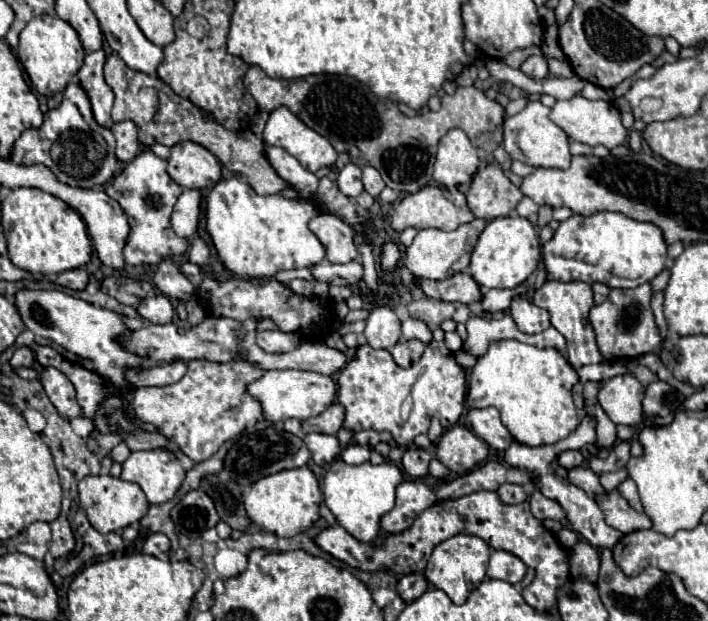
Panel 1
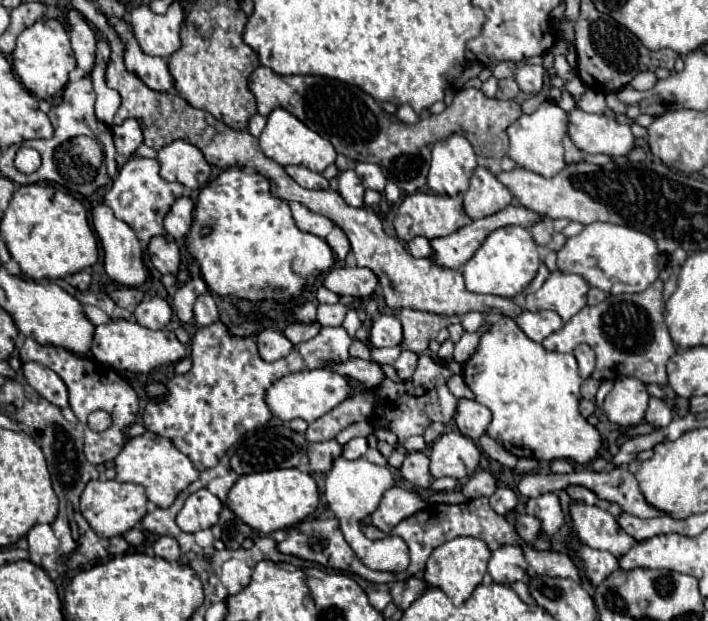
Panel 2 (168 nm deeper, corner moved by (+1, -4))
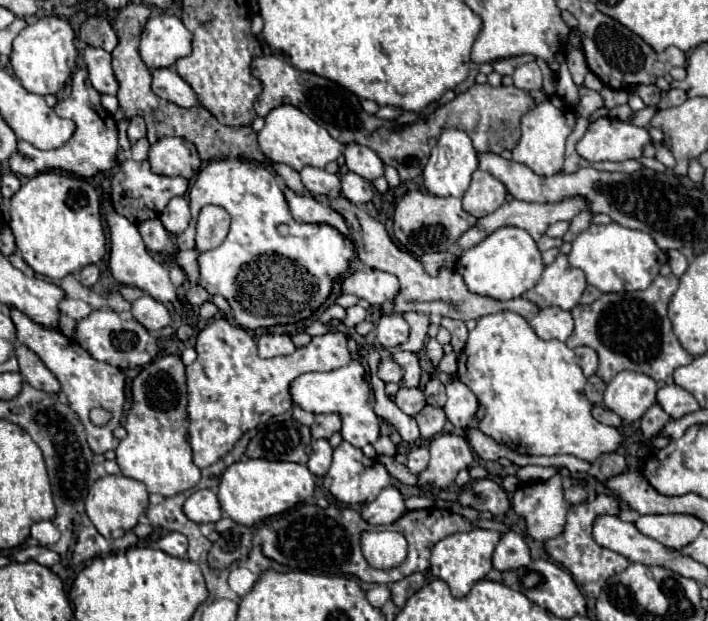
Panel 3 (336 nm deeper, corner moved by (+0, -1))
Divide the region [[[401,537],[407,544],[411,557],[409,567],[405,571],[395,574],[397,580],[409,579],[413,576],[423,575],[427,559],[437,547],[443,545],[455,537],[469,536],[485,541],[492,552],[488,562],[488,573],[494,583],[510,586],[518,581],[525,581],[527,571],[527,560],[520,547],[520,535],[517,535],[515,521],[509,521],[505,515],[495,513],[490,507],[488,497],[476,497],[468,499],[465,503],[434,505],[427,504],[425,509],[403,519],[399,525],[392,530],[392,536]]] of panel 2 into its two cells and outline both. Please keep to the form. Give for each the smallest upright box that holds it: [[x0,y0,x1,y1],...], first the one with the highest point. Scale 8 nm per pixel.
[[392,497,521,580],[488,545,527,586]]

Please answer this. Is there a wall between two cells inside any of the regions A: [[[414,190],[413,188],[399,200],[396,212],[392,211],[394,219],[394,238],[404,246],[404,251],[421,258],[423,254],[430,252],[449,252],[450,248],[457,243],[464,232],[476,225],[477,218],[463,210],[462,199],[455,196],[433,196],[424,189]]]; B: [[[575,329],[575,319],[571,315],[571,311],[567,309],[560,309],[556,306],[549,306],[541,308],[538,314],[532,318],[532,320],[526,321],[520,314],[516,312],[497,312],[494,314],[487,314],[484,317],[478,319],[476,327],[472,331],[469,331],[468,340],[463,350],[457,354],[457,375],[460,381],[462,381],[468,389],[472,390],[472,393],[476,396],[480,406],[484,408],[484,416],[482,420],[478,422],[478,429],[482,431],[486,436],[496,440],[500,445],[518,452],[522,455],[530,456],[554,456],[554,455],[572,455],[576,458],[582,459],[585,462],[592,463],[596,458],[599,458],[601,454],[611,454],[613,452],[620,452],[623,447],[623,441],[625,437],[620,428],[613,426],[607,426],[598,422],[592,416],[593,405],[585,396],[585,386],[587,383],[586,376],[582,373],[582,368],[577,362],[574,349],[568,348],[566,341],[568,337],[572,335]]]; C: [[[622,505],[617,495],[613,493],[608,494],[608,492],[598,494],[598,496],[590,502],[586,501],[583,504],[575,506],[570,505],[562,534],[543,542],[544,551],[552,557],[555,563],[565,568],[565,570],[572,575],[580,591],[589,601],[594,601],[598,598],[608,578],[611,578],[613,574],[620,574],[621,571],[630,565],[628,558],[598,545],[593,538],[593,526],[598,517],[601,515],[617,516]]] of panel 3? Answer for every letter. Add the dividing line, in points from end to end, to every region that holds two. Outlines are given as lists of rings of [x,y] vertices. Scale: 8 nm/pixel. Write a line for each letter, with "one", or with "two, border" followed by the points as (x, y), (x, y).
A: one
B: two, border (529, 321), (529, 326), (543, 339), (555, 338), (564, 343)
C: one

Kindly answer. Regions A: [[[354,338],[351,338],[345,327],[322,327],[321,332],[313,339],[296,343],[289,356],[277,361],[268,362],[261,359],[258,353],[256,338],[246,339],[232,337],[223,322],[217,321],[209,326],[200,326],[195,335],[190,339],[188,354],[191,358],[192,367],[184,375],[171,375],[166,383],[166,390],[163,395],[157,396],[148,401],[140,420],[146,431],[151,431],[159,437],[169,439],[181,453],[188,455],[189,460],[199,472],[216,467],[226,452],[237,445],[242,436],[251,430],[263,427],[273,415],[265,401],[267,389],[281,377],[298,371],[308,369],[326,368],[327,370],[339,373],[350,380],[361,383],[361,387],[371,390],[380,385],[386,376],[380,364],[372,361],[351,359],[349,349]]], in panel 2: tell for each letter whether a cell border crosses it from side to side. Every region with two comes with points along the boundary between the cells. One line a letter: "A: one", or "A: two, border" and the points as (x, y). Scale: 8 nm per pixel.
A: two, border (350, 359), (339, 362), (328, 361), (324, 367)

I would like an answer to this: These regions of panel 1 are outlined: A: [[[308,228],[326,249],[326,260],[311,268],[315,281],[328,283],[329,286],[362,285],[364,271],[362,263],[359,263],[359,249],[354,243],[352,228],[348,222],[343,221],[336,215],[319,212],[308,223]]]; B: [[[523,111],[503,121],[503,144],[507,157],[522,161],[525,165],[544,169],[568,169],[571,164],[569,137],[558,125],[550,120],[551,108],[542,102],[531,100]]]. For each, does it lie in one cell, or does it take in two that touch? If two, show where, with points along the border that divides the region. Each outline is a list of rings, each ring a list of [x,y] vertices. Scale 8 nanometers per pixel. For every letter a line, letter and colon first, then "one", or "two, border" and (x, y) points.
A: two, border (357, 259), (343, 263), (334, 263), (326, 260)
B: one

